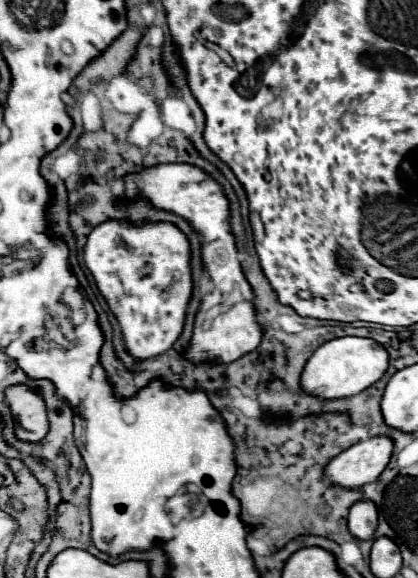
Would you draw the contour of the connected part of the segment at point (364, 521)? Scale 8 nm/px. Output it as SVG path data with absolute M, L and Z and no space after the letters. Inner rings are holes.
M354 503L348 515L348 531L354 539L366 541L374 537L374 527L378 525L378 513L374 503Z

